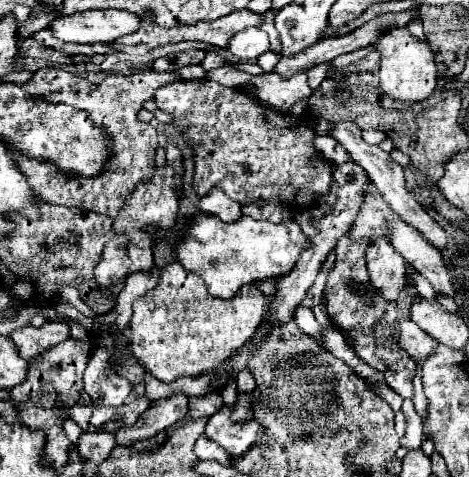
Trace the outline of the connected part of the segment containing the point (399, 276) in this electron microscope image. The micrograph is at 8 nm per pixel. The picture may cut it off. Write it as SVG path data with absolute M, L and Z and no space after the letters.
M388 238L372 240L372 246L366 250L366 264L372 288L380 290L388 302L398 300L406 282L406 270L404 258L400 258L400 254L388 246Z

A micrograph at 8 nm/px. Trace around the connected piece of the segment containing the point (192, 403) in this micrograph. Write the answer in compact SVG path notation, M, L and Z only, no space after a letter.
M212 392L212 394L206 394L206 396L190 396L188 398L188 416L190 418L200 418L200 416L210 416L212 412L220 410L222 408L222 394L220 392Z

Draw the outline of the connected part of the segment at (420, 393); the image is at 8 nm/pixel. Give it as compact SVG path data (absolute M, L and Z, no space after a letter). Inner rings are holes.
M417 365L416 375L413 379L413 390L414 390L414 406L416 406L416 412L424 418L426 416L426 396L424 396L423 385L422 385L422 365Z

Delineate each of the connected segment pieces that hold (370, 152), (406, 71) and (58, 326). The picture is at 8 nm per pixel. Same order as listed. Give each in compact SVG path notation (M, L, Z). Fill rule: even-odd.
M342 122L342 124L334 124L334 128L328 132L338 144L342 144L346 148L346 152L350 154L350 158L354 162L360 162L360 166L366 170L368 178L376 184L376 188L380 190L380 196L392 206L392 210L396 210L400 214L400 218L408 224L412 224L416 230L420 230L424 234L424 238L428 242L432 242L436 248L444 248L446 246L446 234L444 230L438 226L438 222L416 202L416 198L406 190L404 186L404 170L390 158L388 152L384 152L378 146L370 146L362 140L360 136L360 128L356 126L356 122Z
M394 26L388 32L380 34L376 44L372 46L380 52L380 82L382 90L390 98L420 102L432 94L432 90L436 88L436 64L426 42L412 36L406 26L402 28Z
M46 322L40 328L34 326L22 326L16 328L10 334L10 340L16 344L16 348L20 350L20 356L24 360L36 358L40 354L44 354L48 348L64 342L70 338L70 328L64 322Z

